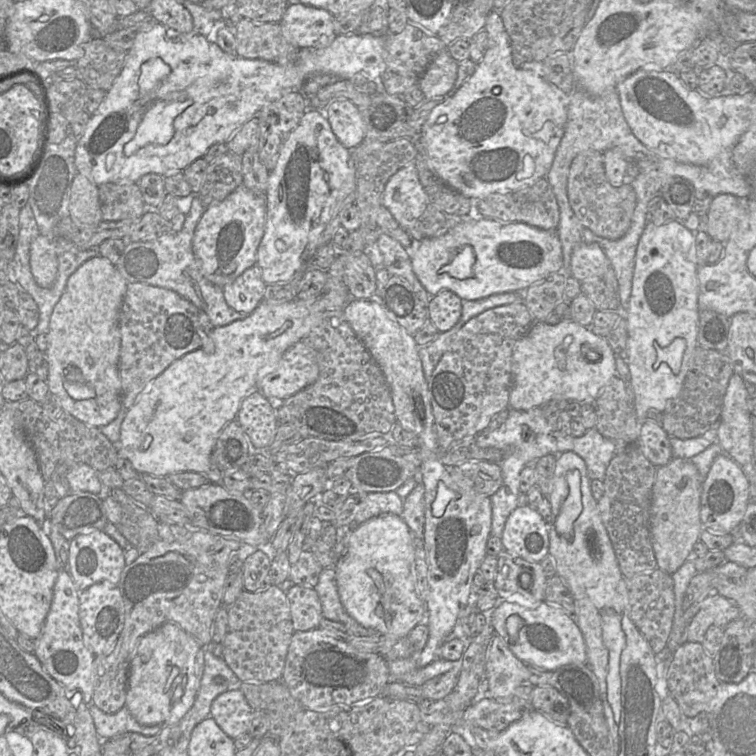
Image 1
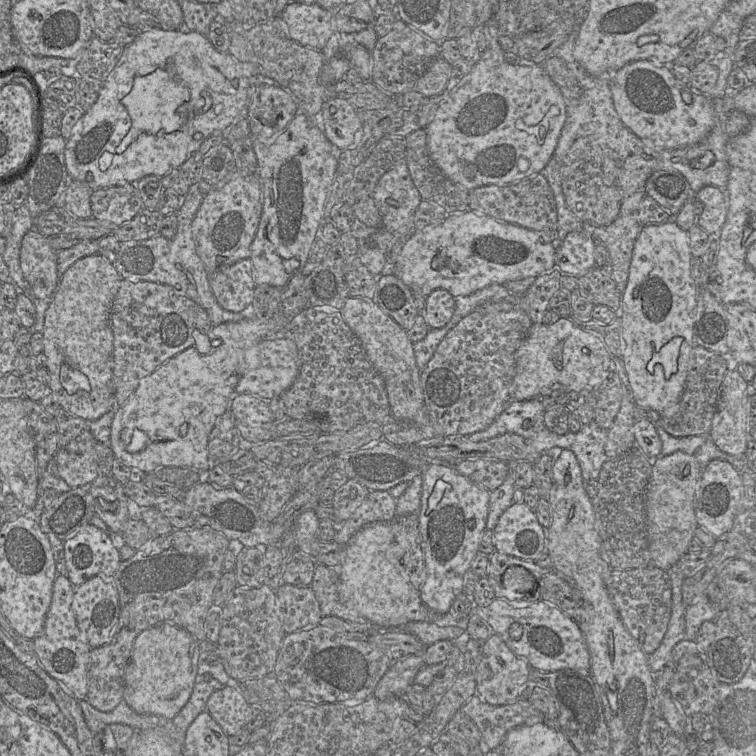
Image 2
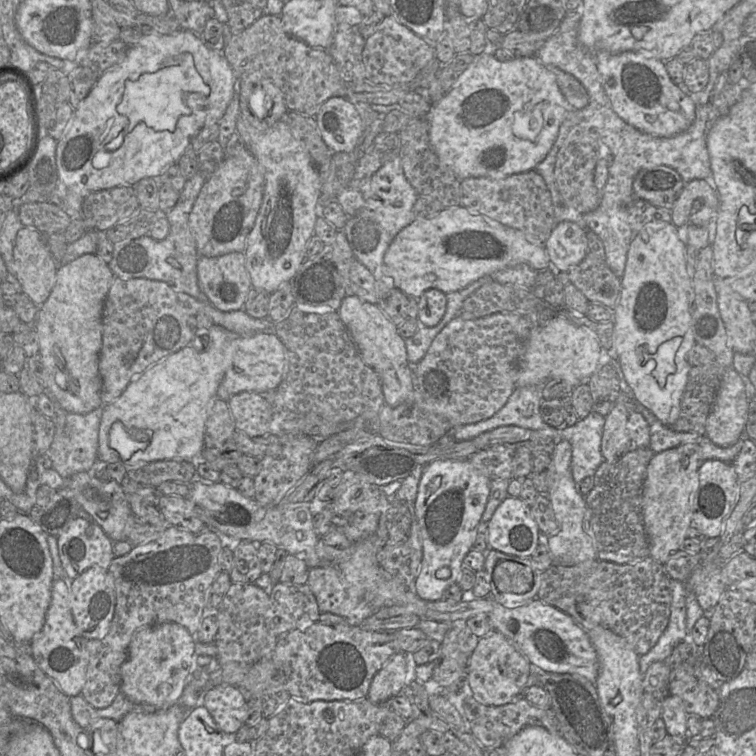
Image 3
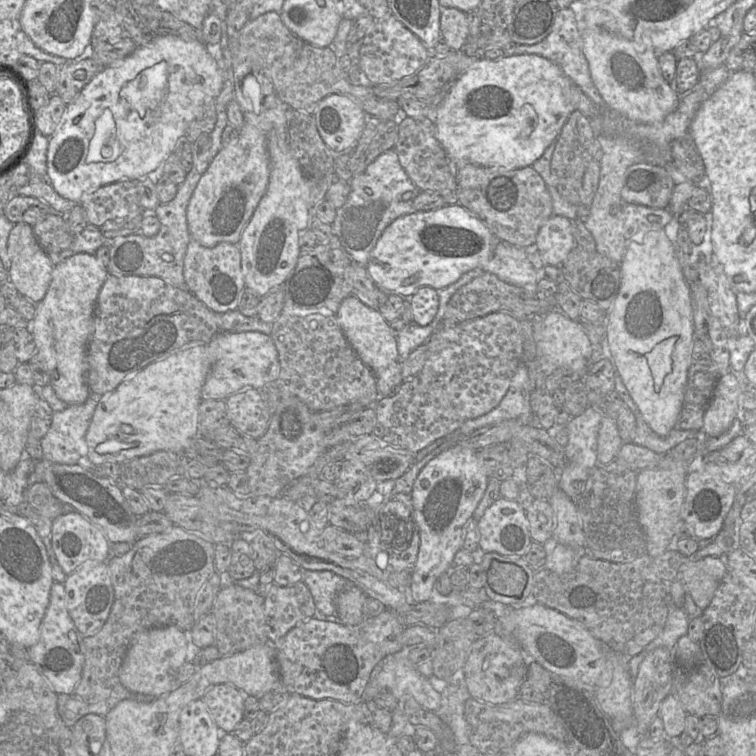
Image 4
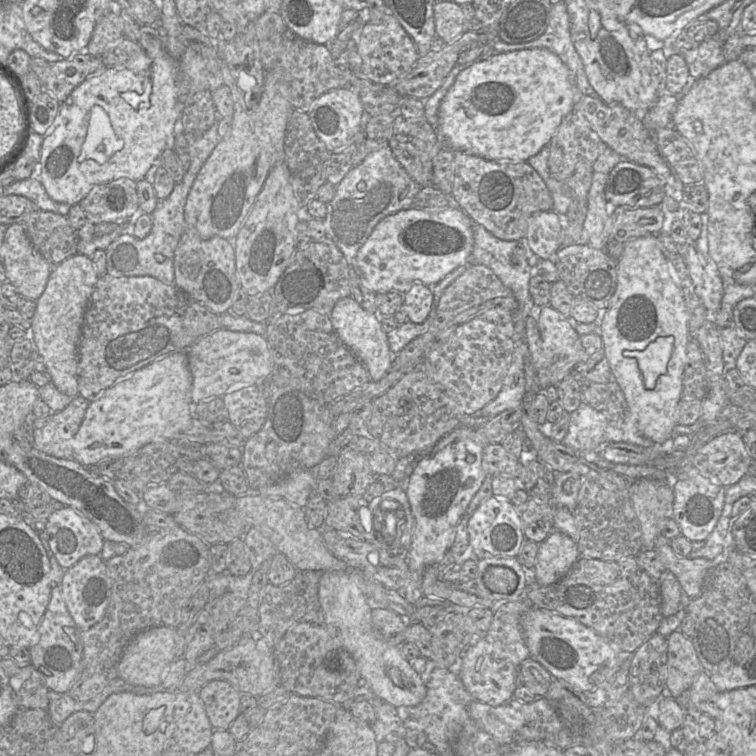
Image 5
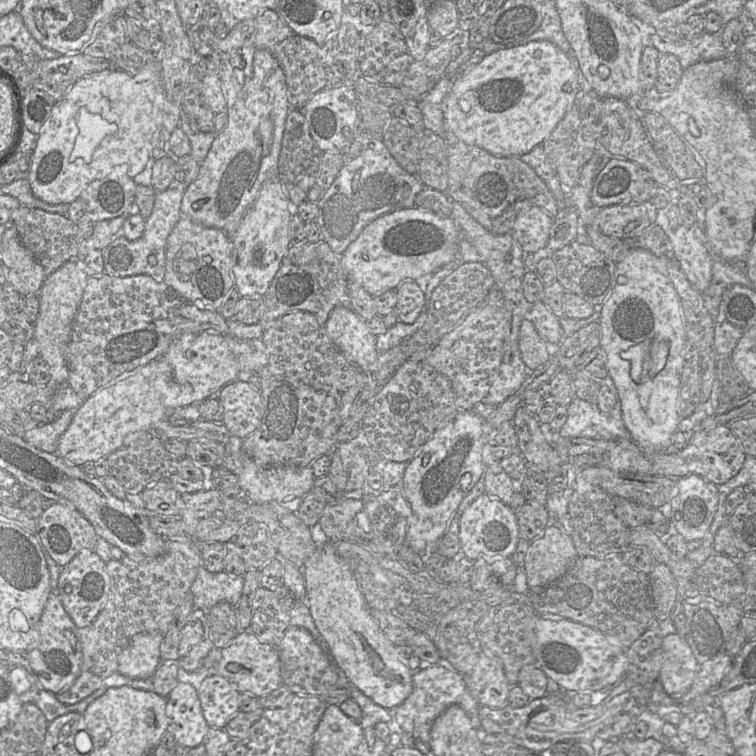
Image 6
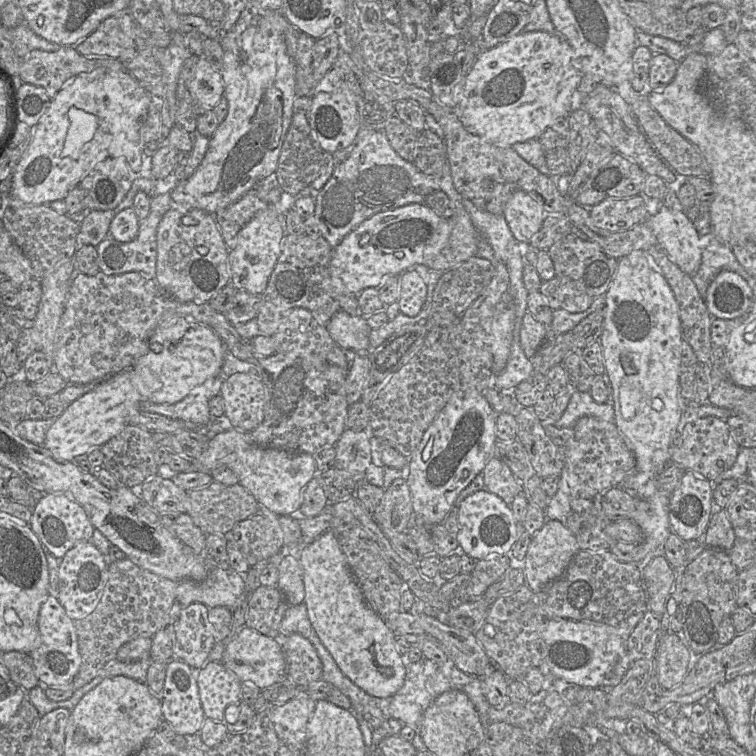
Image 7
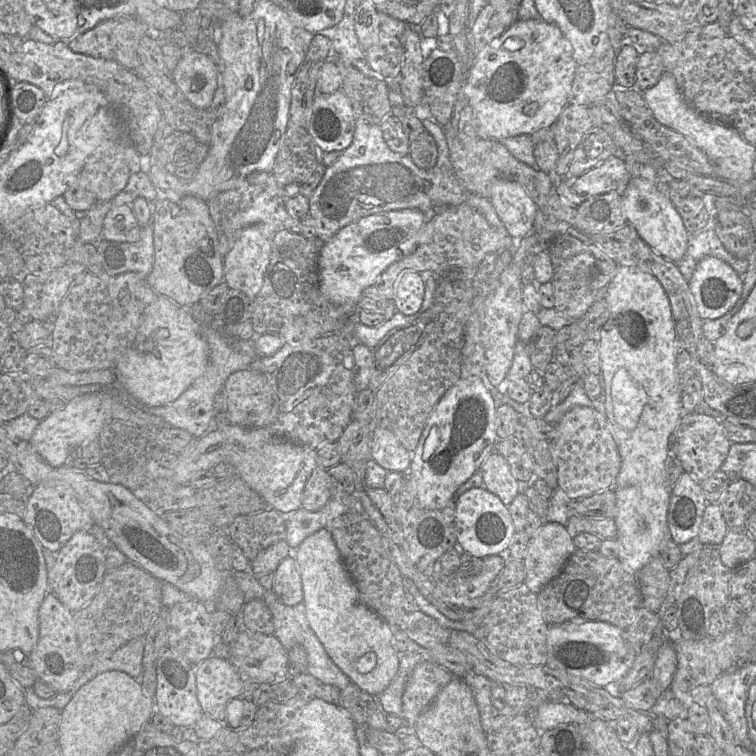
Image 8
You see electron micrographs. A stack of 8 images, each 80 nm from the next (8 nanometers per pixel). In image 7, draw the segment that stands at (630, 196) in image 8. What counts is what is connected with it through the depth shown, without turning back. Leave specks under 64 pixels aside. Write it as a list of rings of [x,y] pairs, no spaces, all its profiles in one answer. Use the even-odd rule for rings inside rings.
[[[663,205],[645,223],[670,259],[693,276],[702,262],[701,235],[685,212]]]

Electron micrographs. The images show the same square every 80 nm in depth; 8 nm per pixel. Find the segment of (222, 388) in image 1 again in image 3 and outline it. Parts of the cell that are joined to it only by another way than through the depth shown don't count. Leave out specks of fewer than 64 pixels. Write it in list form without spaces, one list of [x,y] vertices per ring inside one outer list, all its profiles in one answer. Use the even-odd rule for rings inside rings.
[[[214,324],[207,336],[204,351],[187,345],[162,358],[132,380],[124,392],[103,409],[97,459],[108,464],[119,463],[130,469],[160,460],[182,460],[193,463],[196,467],[204,449],[205,423],[213,403],[218,399],[217,390],[228,367],[225,350],[238,336],[240,335]]]

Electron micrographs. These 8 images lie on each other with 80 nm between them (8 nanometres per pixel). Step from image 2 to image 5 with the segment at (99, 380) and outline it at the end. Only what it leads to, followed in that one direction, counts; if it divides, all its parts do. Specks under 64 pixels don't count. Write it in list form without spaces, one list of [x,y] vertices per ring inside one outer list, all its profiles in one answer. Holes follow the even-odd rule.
[[[75,254],[52,268],[46,287],[36,300],[30,338],[51,376],[51,383],[72,398],[78,393],[78,344],[86,307],[99,278],[91,257]]]

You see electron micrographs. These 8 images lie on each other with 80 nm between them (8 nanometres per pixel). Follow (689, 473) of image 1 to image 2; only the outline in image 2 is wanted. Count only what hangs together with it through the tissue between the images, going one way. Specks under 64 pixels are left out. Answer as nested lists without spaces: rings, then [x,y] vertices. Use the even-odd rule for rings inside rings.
[[[676,451],[652,460],[652,470],[646,490],[645,512],[652,564],[670,570],[688,553],[688,546],[698,527],[695,515],[695,491],[701,475],[695,455]]]

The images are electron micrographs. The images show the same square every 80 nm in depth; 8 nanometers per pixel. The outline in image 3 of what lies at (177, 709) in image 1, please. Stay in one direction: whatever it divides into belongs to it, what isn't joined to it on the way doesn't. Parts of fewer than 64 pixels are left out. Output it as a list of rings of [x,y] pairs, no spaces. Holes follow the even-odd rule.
[[[166,622],[137,630],[132,638],[128,657],[121,667],[121,692],[133,702],[150,704],[158,709],[165,709],[176,704],[196,666],[198,656],[195,653],[196,642],[195,636],[178,623]]]

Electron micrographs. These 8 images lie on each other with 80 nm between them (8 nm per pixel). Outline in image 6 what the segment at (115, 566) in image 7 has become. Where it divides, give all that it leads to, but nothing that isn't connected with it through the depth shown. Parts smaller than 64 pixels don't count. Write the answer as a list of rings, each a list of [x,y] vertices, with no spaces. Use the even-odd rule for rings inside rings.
[[[165,539],[162,554],[154,558],[134,560],[125,555],[122,559],[109,560],[106,563],[106,570],[110,578],[108,598],[93,622],[77,630],[82,651],[80,672],[70,686],[56,694],[56,698],[64,704],[80,702],[100,688],[106,678],[118,672],[119,655],[135,635],[145,632],[164,634],[169,628],[178,605],[190,592],[201,566],[200,548],[188,539]]]

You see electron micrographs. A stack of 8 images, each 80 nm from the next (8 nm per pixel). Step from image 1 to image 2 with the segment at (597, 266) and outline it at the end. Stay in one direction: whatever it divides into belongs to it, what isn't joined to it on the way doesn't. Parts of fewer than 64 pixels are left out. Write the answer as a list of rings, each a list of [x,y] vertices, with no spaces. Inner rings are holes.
[[[583,231],[567,234],[556,251],[556,268],[563,274],[578,277],[595,266],[594,238]]]

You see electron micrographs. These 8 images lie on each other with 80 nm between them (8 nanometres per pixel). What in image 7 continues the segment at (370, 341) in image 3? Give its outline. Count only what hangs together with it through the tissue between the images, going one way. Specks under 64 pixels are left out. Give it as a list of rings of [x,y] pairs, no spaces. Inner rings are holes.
[[[338,311],[329,321],[327,330],[333,341],[344,351],[367,353],[370,349],[371,328],[363,316],[352,316]]]

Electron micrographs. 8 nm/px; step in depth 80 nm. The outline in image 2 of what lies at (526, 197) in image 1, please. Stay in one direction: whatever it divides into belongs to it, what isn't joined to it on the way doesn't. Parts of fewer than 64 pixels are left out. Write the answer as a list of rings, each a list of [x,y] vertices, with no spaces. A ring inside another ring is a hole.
[[[541,173],[508,185],[490,184],[474,188],[469,191],[469,209],[532,230],[544,242],[554,241],[557,235],[557,209],[554,196]]]

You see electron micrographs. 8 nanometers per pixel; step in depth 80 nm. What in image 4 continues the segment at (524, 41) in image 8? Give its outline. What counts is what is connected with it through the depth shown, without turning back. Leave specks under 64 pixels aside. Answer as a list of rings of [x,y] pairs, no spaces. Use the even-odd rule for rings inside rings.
[[[512,54],[499,59],[486,59],[482,55],[472,67],[463,72],[452,84],[442,103],[437,108],[432,109],[436,137],[449,158],[455,163],[467,162],[484,167],[506,169],[532,166],[542,156],[548,146],[557,139],[572,110],[564,95],[564,76],[565,74],[556,63],[536,54]]]

